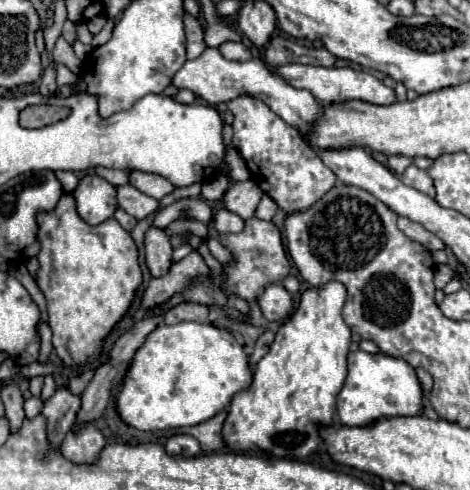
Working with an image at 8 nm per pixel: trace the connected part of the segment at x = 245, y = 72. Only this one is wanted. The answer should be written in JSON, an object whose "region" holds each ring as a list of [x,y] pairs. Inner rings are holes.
{"region":[[[206,48],[196,60],[186,60],[186,64],[172,78],[172,84],[176,88],[192,90],[210,106],[216,106],[218,102],[228,102],[240,94],[260,98],[284,122],[298,128],[300,134],[308,132],[308,128],[316,120],[316,106],[320,106],[320,102],[308,90],[296,90],[288,86],[288,82],[284,82],[282,78],[276,78],[276,74],[272,74],[272,70],[262,60],[252,58],[248,62],[232,62],[226,60],[218,48]]]}

